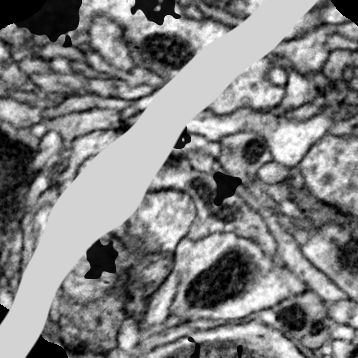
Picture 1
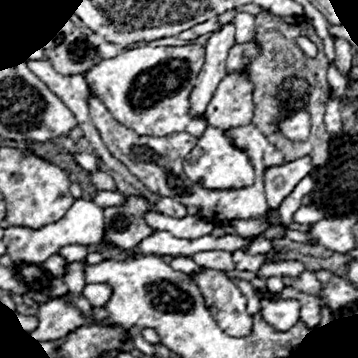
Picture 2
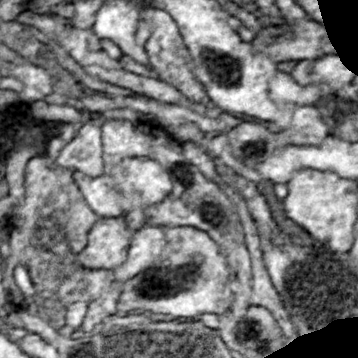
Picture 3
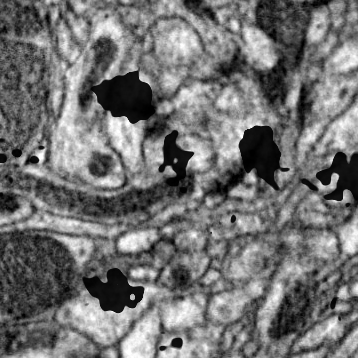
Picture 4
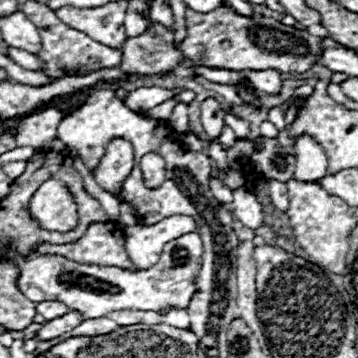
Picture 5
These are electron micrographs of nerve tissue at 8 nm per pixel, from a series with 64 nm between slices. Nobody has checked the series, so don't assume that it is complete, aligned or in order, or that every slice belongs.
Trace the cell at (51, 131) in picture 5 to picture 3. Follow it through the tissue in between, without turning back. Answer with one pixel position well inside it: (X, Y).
(15, 164)

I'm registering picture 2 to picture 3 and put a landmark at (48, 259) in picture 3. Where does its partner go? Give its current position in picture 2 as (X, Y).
(286, 69)

